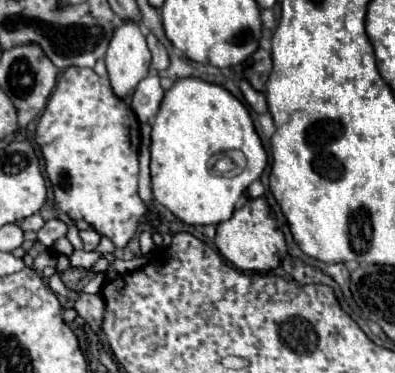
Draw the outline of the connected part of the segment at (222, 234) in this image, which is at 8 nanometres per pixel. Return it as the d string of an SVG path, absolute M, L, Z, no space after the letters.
M251 198L245 206L237 208L233 218L217 226L215 244L219 252L243 272L271 272L287 256L285 236L277 230L275 220L269 214L269 204L265 198Z

